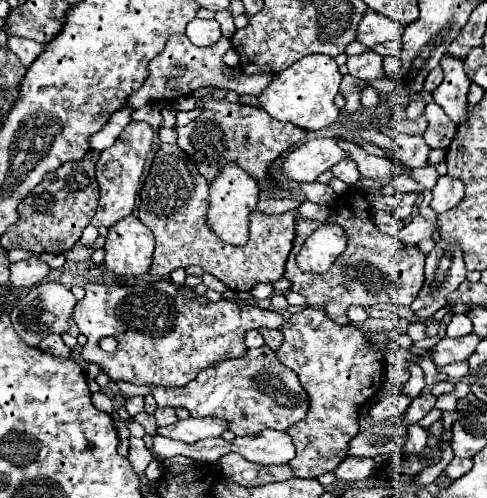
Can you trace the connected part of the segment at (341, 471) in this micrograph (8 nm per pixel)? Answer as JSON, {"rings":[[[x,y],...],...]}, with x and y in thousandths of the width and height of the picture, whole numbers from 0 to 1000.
{"rings":[[[706,920],[702,932],[686,944],[690,960],[702,968],[735,968],[747,960],[760,960],[772,948],[776,932],[764,920]]]}

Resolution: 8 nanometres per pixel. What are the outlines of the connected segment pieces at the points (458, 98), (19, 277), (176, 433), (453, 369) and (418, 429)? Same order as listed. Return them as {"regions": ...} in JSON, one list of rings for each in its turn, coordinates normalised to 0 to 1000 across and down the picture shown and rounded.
{"regions":[[[[912,104],[903,120],[903,137],[912,141],[912,165],[887,185],[887,197],[932,249],[957,241],[957,189],[965,177],[965,157],[957,153],[953,120],[928,120],[920,104]]],[[[78,518],[29,526],[29,530],[21,530],[21,566],[33,578],[66,574],[66,570],[82,566],[99,546],[103,546],[103,534]]],[[[427,835],[427,839],[386,839],[386,843],[366,843],[353,855],[341,859],[324,859],[329,876],[353,880],[353,884],[374,884],[386,892],[398,892],[407,884],[419,880],[448,880],[460,871],[468,851],[460,851],[460,843]]],[[[953,723],[953,727],[932,727],[932,731],[924,731],[924,735],[912,735],[903,747],[908,747],[924,767],[949,763],[949,759],[961,751],[961,727],[957,727],[957,723]]],[[[846,851],[838,857],[834,873],[834,892],[825,896],[830,912],[862,912],[867,900],[875,896],[879,884],[879,863],[867,859],[862,851]]]]}

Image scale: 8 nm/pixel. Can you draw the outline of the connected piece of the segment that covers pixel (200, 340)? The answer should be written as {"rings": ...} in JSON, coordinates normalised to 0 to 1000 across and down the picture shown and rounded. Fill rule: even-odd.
{"rings":[[[329,562],[316,570],[283,570],[283,574],[214,574],[197,566],[181,566],[172,574],[172,598],[152,618],[152,647],[164,667],[181,679],[181,691],[168,699],[168,719],[177,727],[205,731],[230,763],[259,763],[271,771],[320,771],[320,775],[382,775],[402,759],[402,751],[435,727],[476,723],[501,715],[505,691],[501,671],[517,659],[575,659],[583,639],[571,627],[538,622],[526,614],[489,610],[485,602],[452,602],[444,610],[427,606],[419,594],[402,594],[382,574],[357,574],[349,562]],[[218,675],[242,683],[238,707],[222,711],[205,703],[201,687]]]}

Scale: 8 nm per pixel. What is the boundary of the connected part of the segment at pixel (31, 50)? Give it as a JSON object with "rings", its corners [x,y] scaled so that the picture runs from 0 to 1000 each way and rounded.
{"rings":[[[16,72],[16,96],[45,120],[45,129],[53,137],[90,100],[86,88],[74,88],[70,80],[53,80],[53,76],[41,76],[41,72]]]}

